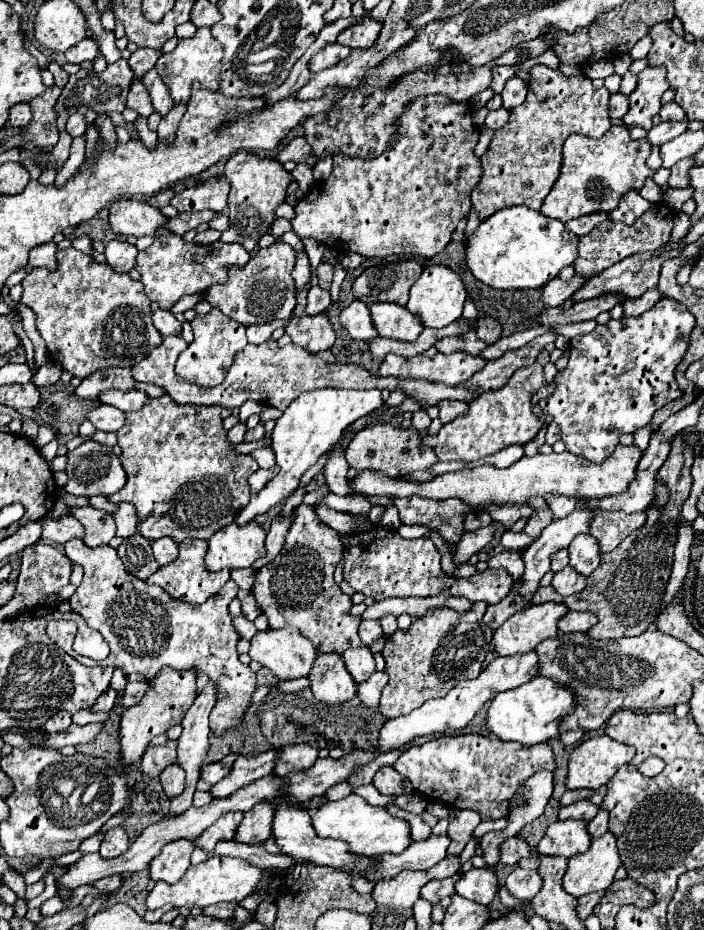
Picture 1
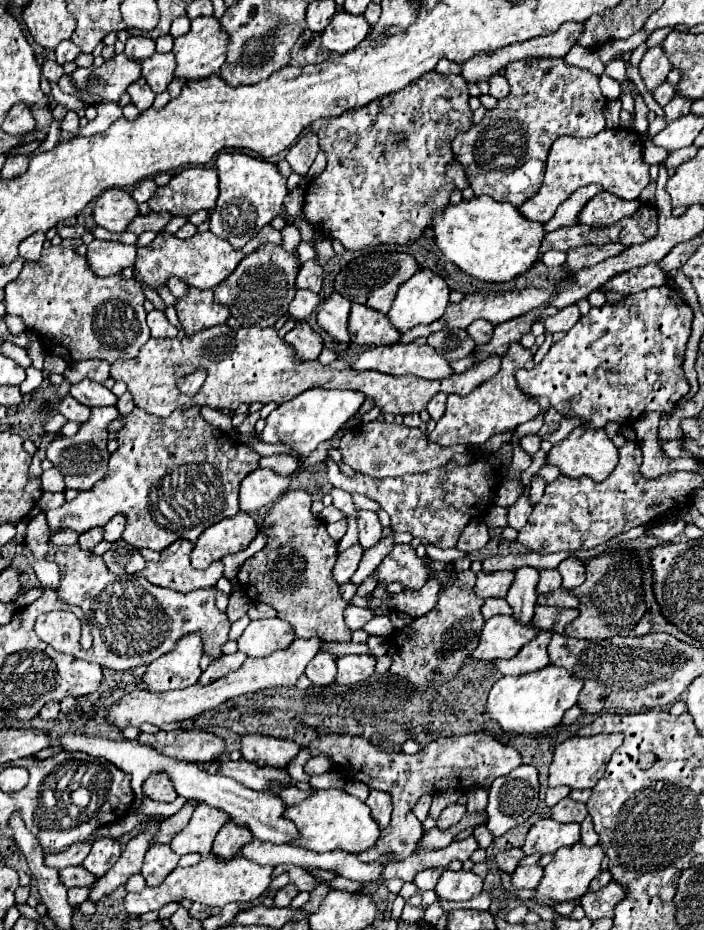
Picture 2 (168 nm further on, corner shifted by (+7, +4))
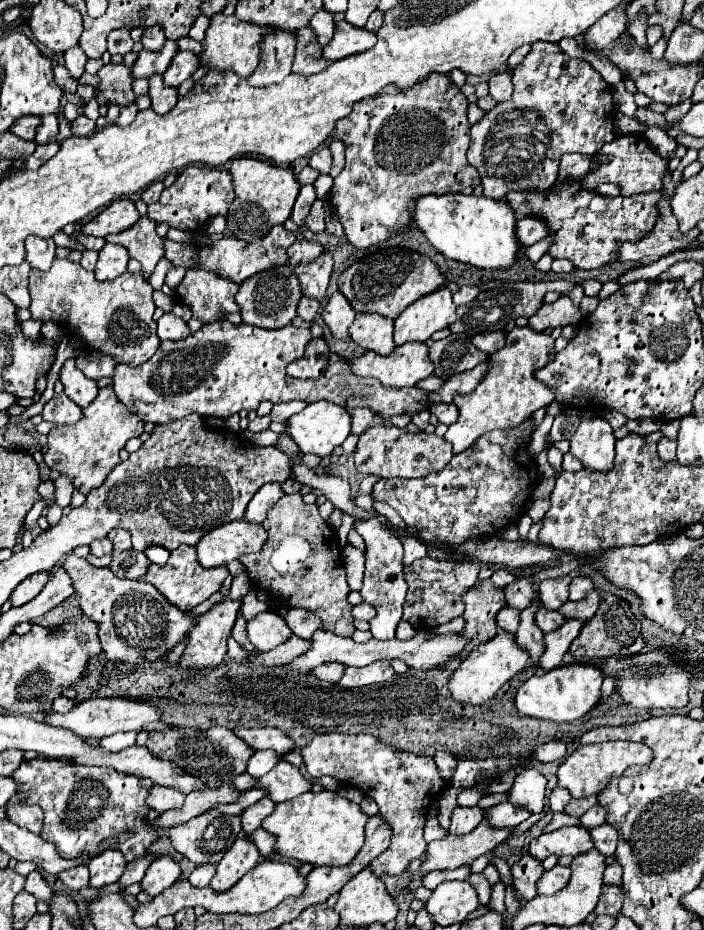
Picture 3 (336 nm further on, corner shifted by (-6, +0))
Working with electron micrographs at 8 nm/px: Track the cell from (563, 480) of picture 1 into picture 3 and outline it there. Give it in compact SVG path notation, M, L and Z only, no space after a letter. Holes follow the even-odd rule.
M589 410L581 412L579 418L581 424L569 440L571 454L579 458L587 470L611 470L615 458L613 428L605 418L599 418Z

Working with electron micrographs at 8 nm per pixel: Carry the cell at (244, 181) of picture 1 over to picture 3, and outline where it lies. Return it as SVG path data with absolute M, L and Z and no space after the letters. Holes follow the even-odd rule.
M237 158L233 160L229 172L235 184L235 202L227 212L227 226L229 232L233 232L237 238L253 242L265 236L271 226L283 224L291 216L297 192L301 188L291 170L261 162L257 158Z

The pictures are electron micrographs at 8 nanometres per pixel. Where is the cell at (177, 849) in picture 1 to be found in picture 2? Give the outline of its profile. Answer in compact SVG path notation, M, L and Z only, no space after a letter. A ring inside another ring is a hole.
M152 844L146 852L142 876L148 886L158 886L164 882L164 878L178 866L180 856L172 852L170 844Z

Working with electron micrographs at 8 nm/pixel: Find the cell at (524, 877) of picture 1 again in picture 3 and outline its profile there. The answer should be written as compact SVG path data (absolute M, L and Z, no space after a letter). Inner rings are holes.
M557 864L553 870L549 870L541 876L541 880L537 884L539 894L557 894L561 888L565 888L569 878L571 878L571 868Z

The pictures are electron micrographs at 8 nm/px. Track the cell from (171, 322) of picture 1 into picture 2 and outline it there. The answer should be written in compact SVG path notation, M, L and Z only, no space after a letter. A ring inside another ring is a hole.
M152 310L148 314L148 326L154 338L174 338L178 334L178 330L168 322L166 314L160 310Z

